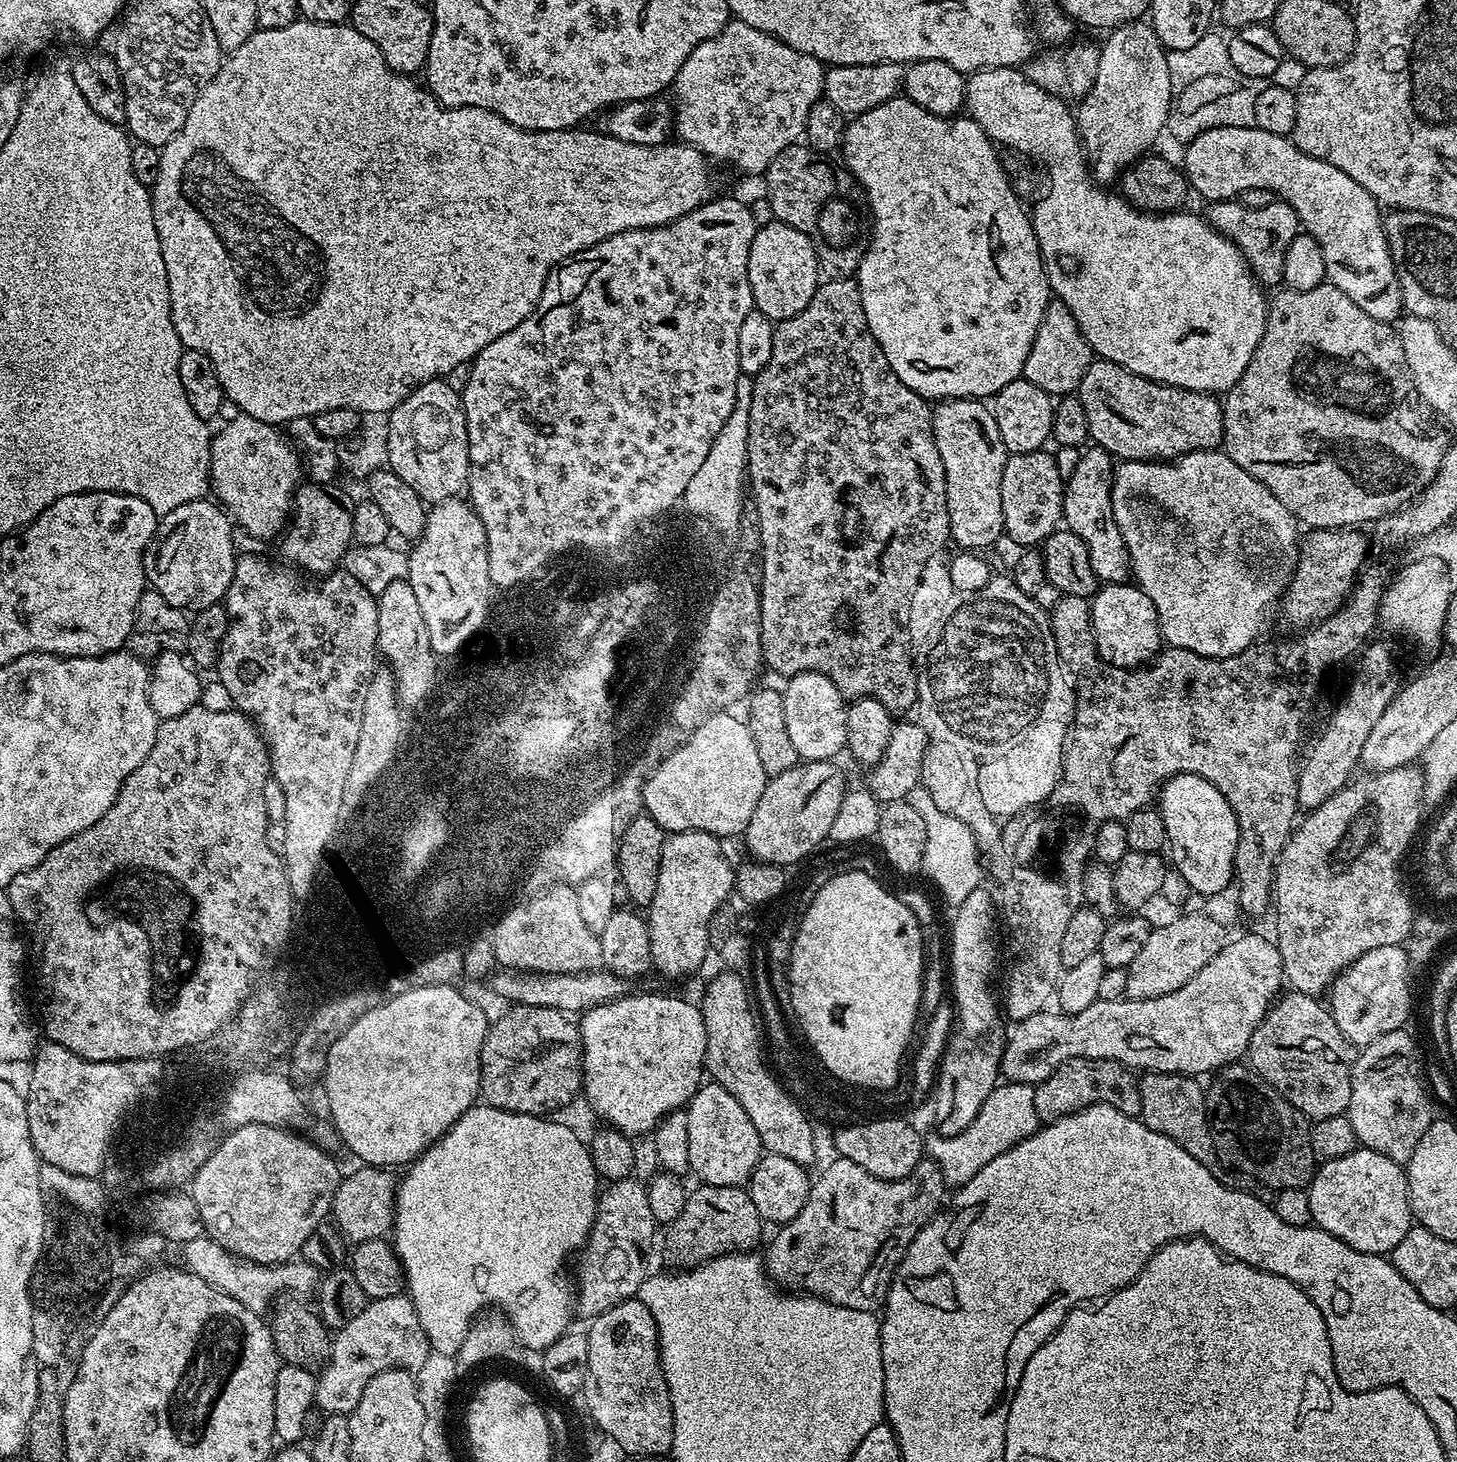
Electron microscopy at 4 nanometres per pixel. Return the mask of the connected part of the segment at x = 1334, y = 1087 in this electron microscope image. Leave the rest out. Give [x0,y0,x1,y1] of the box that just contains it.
[1246,991,1357,1122]

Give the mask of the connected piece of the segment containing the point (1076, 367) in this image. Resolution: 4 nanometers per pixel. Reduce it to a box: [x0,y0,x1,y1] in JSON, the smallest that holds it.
[1023,299,1094,397]

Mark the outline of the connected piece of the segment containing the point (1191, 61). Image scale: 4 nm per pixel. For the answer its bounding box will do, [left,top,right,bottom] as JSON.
[1167,34,1262,142]

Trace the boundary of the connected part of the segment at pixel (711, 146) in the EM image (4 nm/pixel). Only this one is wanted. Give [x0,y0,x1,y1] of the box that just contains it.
[670,18,825,176]

